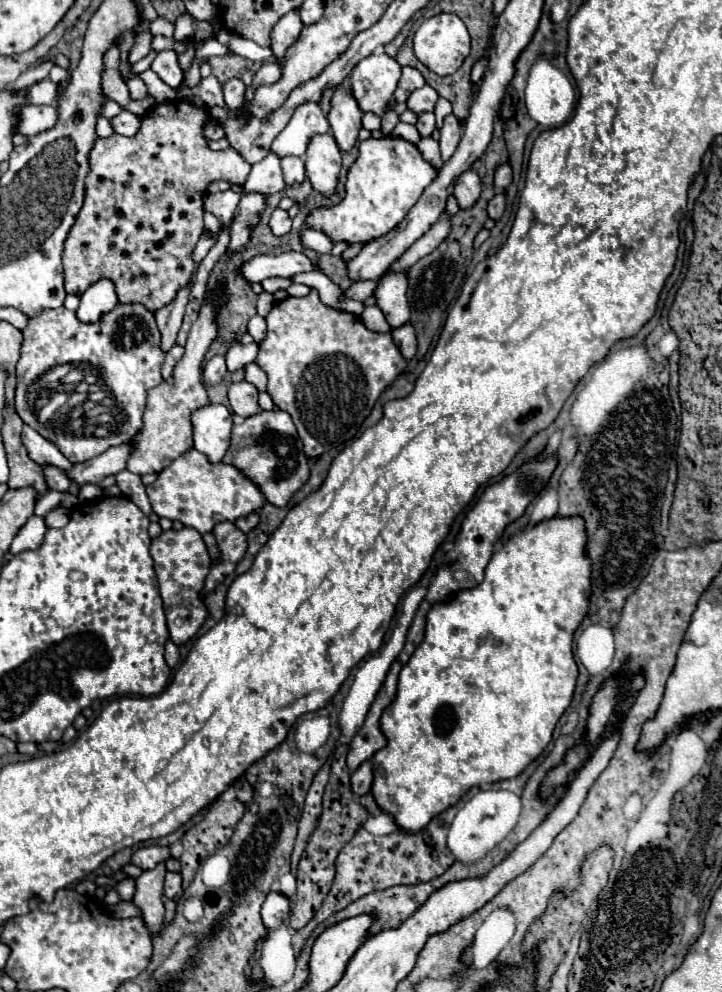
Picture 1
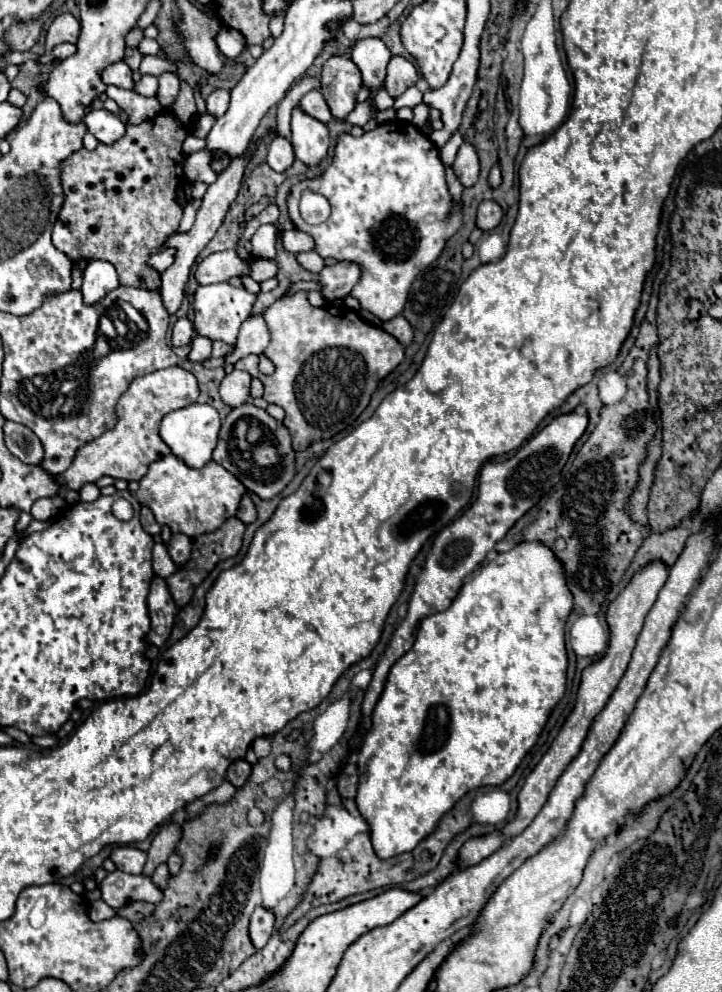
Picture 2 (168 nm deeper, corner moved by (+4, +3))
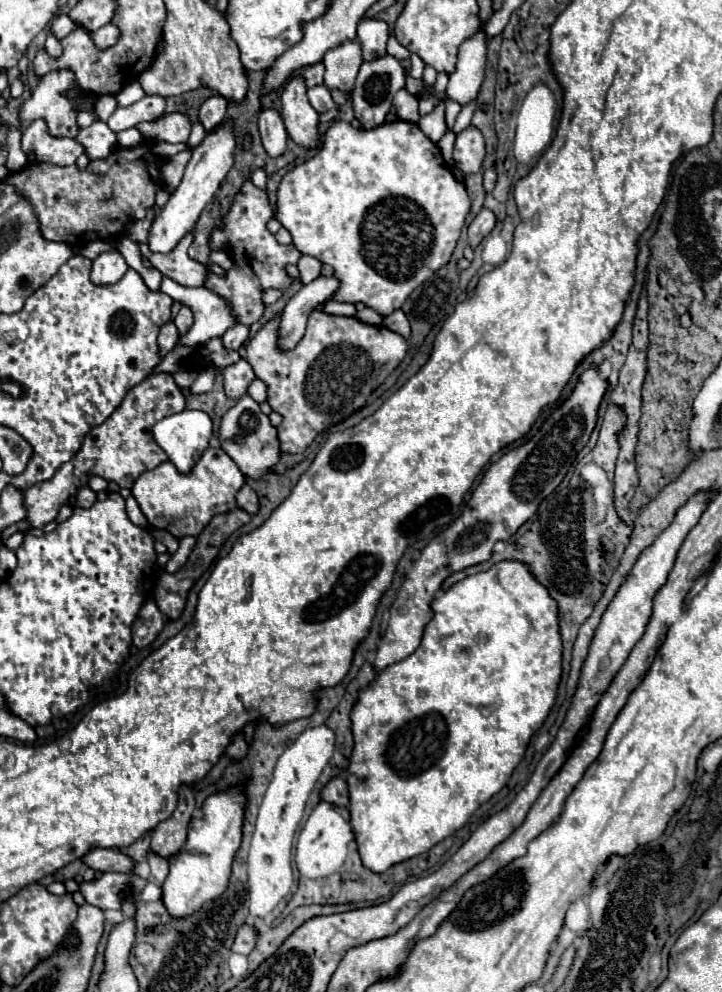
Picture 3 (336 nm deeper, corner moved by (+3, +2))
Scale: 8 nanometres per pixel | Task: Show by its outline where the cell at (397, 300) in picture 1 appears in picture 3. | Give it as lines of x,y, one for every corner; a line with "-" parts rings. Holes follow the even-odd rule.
335,122
327,132
325,132
325,140
319,148
319,152
307,160
305,164
293,168
289,174
283,176
279,192
277,192
277,214
275,218
291,232
293,236
293,244
297,246
297,250
301,254
309,254
315,256
319,262
323,264
331,264
335,268
335,276
341,280
341,288
337,290
337,294
333,296
333,300
339,302
363,302
365,306
373,308
375,312
379,312
381,316
387,316
395,310
399,310
403,306
403,302
407,300
407,296
421,286
433,272
437,272
441,266
445,266
455,250
455,244
461,236
463,224
465,224
465,216
469,214
471,202
467,196
467,190
463,186
463,182
455,180
455,176
447,170
447,164
443,162
441,150
435,142
431,142
417,124
413,122
385,122
383,126
377,126
375,130
355,130
349,122

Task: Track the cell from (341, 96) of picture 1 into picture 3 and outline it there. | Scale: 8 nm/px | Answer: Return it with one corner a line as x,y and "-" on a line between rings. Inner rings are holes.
343,42
341,46
329,50
323,58
323,64
325,86
329,90
341,90
343,94
351,94
351,86
355,86
355,74
363,64
359,42

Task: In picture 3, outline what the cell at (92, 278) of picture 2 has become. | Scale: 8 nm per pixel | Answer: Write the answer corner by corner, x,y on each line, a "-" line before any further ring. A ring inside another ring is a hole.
117,250
103,252
93,260
91,282
95,282
97,286
111,286
119,282
119,278
123,278
127,268
129,266
125,264
125,258

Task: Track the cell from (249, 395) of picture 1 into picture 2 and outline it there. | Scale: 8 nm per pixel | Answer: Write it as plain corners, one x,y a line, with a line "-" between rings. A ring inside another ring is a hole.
234,369
220,383
220,397
226,405
238,407
250,399
250,373

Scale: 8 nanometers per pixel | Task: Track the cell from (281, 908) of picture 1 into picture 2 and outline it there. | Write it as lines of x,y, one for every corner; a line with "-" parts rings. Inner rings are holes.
262,907
254,909
254,913
250,917
250,927
248,927
248,935
250,935
252,945
256,949
262,949
268,943
272,931
274,931
274,915
272,915
272,911
262,909

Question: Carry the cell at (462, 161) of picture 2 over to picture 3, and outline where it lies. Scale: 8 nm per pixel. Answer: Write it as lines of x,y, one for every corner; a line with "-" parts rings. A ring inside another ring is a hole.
473,126
465,128
457,140
455,140
455,150
453,150
453,160
455,166
465,174
477,174
481,170
485,158
485,140
481,132

